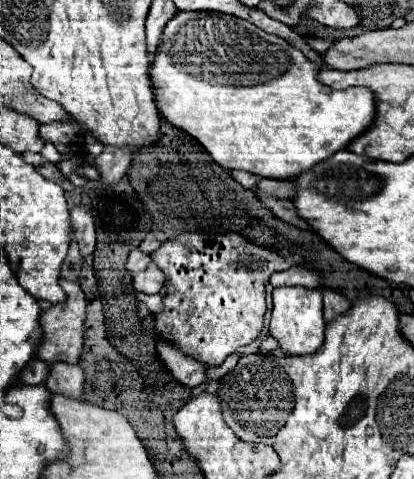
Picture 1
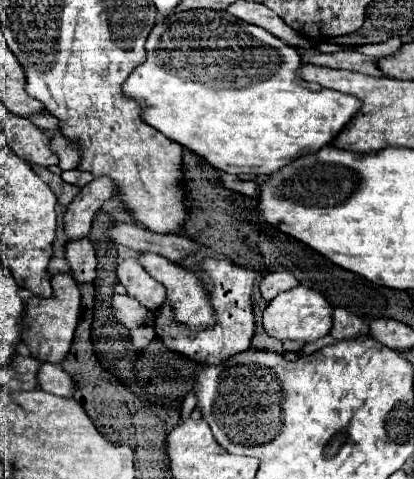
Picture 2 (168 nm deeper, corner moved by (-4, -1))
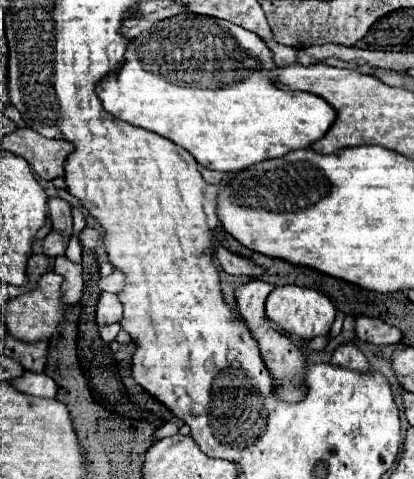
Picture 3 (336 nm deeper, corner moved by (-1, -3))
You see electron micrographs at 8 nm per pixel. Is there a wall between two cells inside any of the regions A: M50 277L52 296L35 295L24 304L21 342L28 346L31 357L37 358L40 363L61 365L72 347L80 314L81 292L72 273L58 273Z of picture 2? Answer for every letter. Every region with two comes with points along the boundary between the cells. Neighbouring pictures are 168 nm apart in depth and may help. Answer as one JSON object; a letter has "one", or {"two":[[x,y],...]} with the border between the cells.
{"A":"one"}

